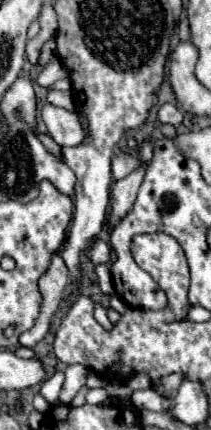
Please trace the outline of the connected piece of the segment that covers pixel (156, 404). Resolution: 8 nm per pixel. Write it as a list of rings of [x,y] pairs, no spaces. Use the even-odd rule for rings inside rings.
[[[142,389],[142,391],[134,391],[132,393],[132,403],[138,409],[150,409],[150,411],[164,411],[168,407],[172,407],[172,401],[162,397],[160,393],[156,393],[154,389]]]

